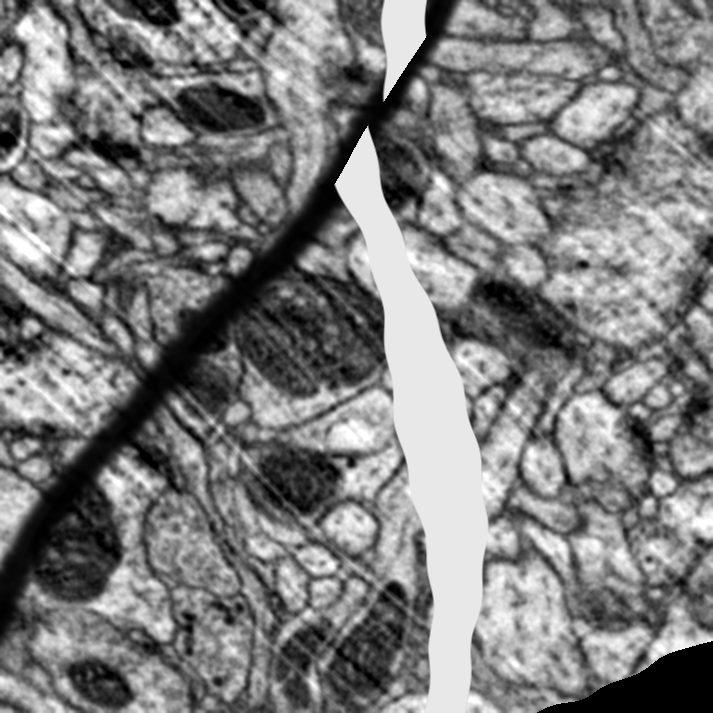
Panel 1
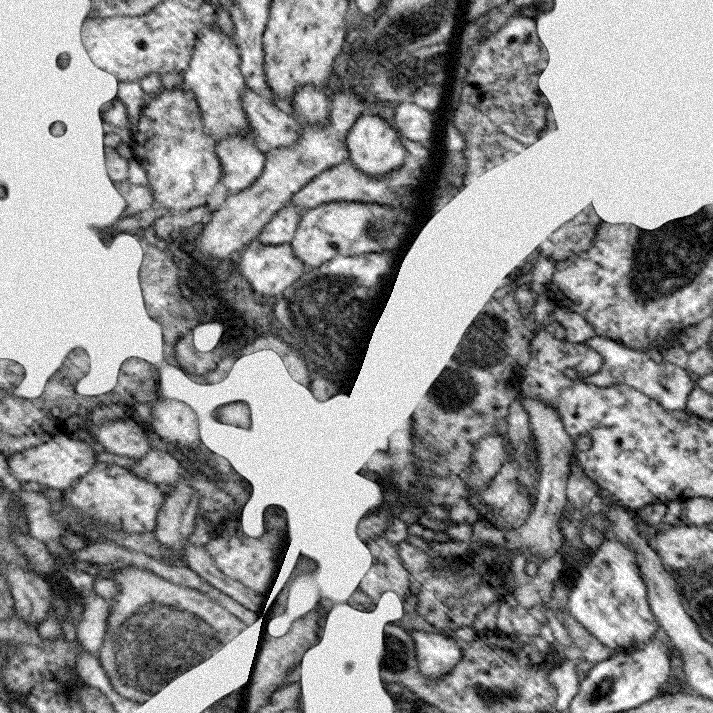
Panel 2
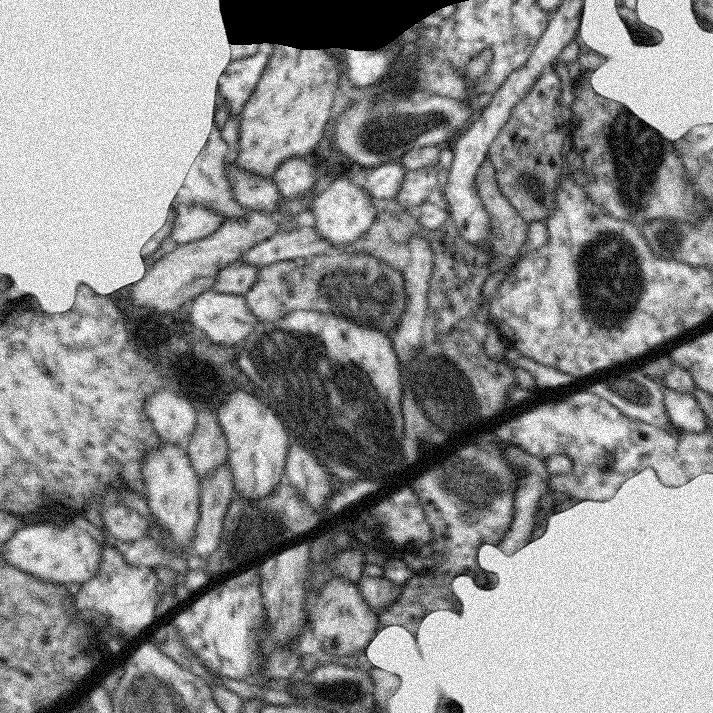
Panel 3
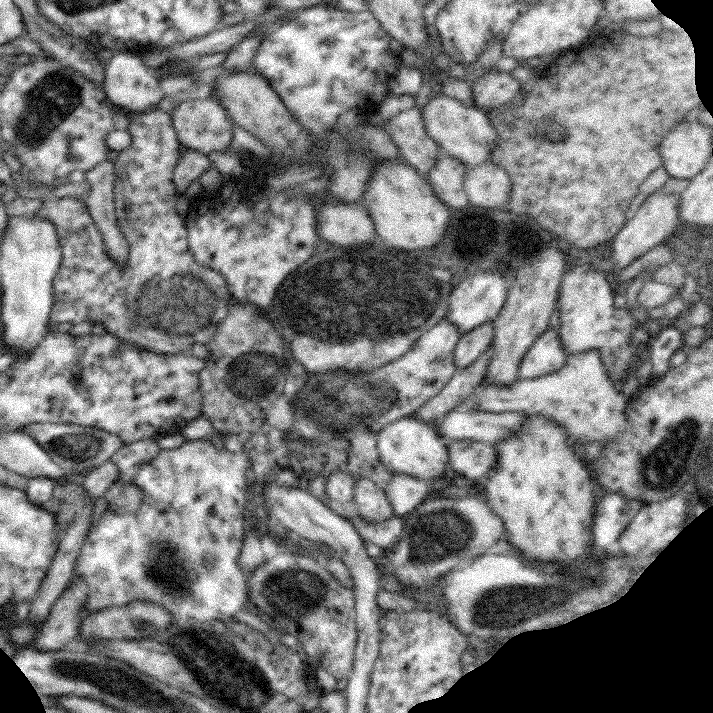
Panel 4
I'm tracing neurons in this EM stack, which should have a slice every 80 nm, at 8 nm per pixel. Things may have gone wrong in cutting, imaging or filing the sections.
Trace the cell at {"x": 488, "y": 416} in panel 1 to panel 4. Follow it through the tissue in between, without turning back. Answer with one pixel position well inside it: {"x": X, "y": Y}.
{"x": 472, "y": 345}

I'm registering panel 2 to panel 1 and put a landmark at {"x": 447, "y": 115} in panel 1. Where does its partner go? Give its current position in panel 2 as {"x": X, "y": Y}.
{"x": 187, "y": 497}

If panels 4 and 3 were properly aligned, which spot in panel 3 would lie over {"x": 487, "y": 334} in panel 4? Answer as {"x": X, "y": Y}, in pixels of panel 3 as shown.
{"x": 218, "y": 284}

